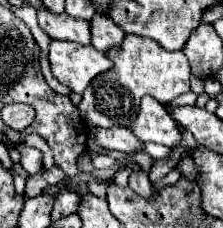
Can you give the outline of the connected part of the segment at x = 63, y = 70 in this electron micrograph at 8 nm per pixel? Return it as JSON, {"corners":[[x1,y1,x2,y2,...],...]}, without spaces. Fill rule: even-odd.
{"corners":[[50,41,48,61,52,75,76,93,84,93,94,77,108,71,112,61,96,51,92,45,78,45,70,41]]}

